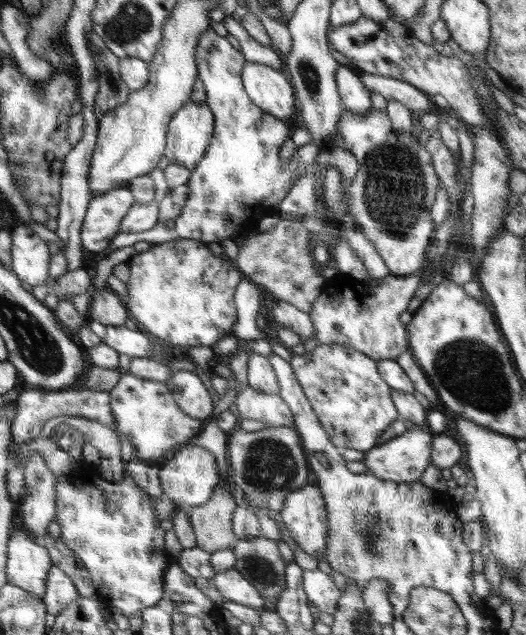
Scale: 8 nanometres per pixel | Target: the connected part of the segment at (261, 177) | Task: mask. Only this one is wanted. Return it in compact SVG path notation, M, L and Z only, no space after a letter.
M207 30L195 50L197 75L206 91L206 104L214 115L213 137L203 159L194 167L187 180L188 196L183 209L173 220L173 229L158 225L142 232L119 232L109 247L94 259L99 261L114 250L135 245L138 241L153 244L177 239L205 242L221 242L236 235L243 239L255 231L259 219L275 212L283 198L294 185L294 173L305 173L319 154L318 147L305 144L291 161L281 164L279 150L289 136L289 127L283 120L257 107L247 95L242 84L242 71L246 63L243 55L234 49L226 37Z

